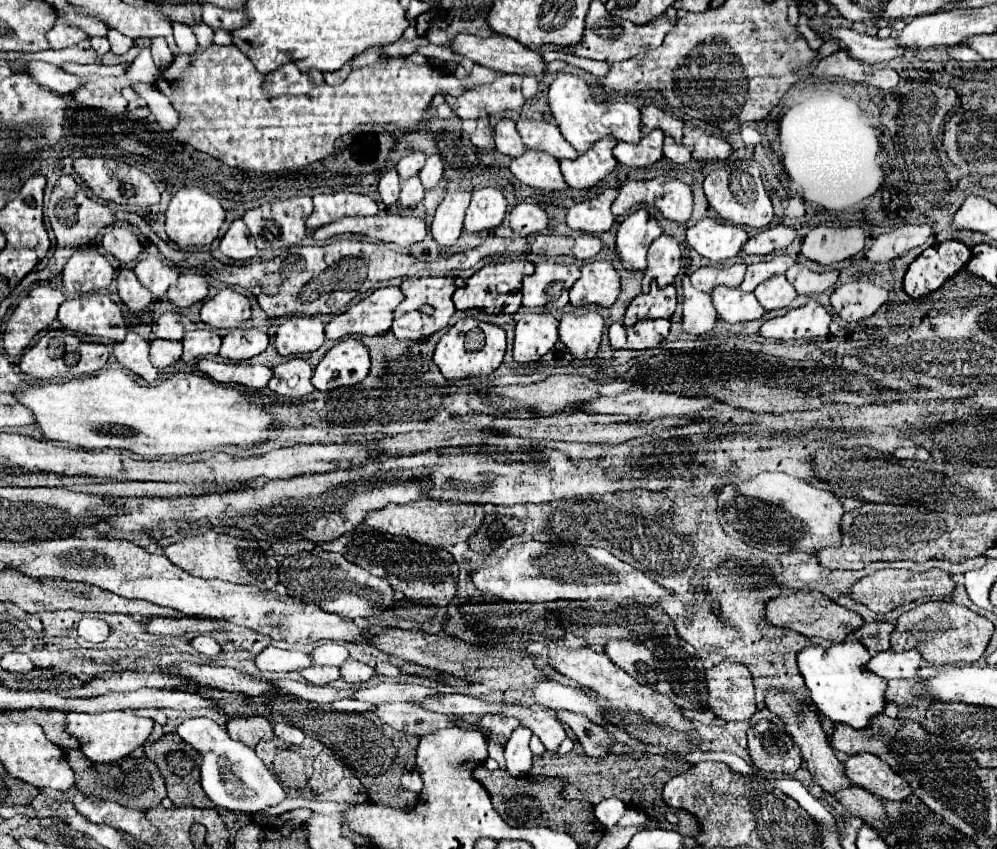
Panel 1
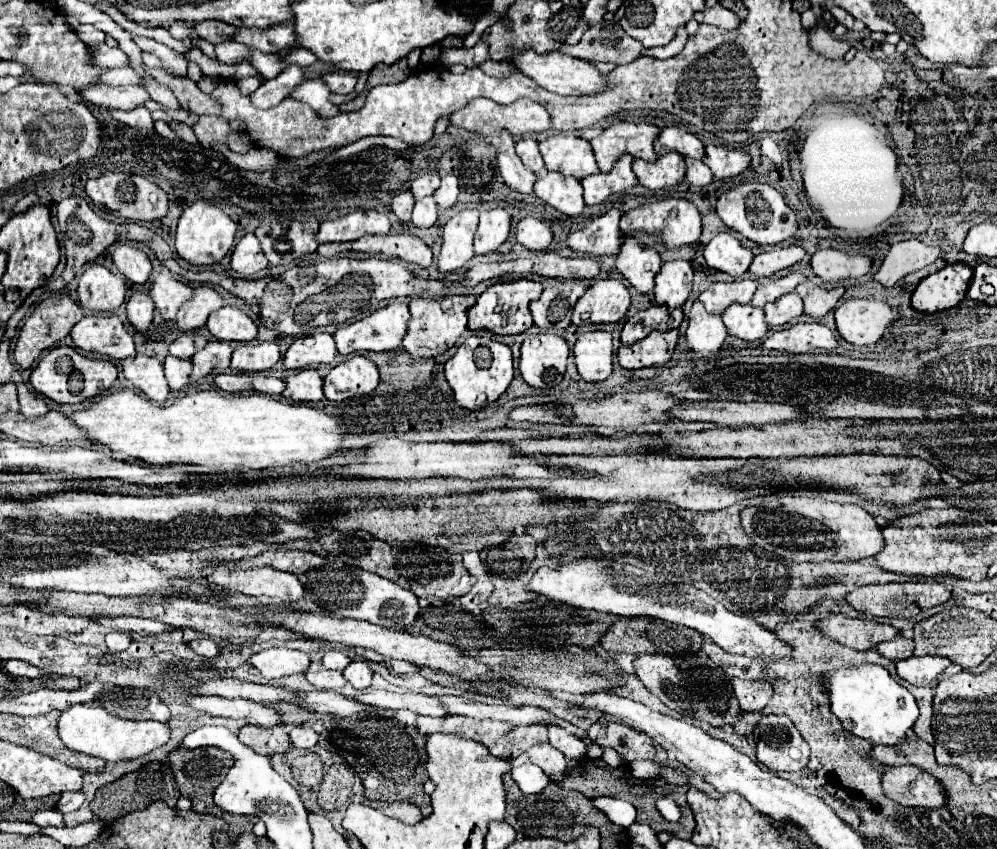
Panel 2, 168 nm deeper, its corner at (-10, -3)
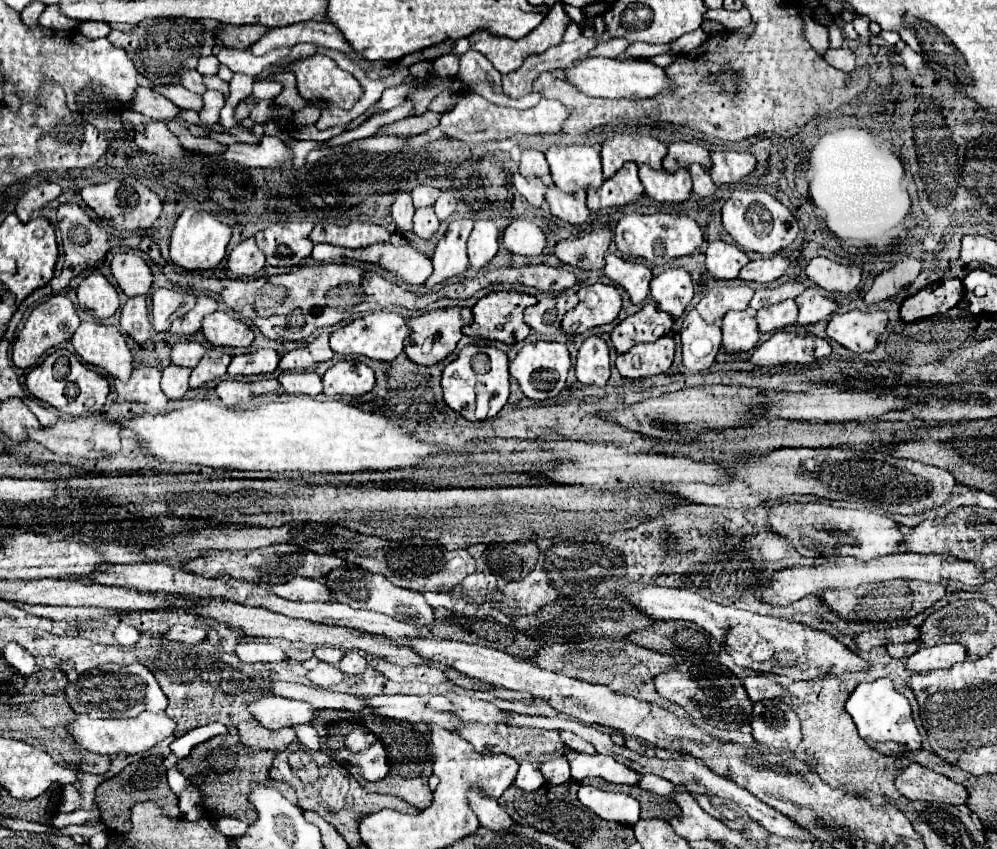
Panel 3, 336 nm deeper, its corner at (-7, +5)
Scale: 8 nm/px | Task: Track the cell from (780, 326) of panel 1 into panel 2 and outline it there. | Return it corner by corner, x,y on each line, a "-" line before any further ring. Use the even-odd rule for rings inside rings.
797,322
785,330
773,332
763,342
763,348
789,354
803,354
813,348
833,352
837,348
837,338
833,336
831,328
821,322

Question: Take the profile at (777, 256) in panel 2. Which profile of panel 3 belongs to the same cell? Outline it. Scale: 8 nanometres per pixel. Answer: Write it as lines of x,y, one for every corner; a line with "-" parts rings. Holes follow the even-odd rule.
774,254
772,258
760,258
754,262
748,262
742,270
740,270
740,280
744,282
760,282
760,284
768,284
778,280
780,276
784,276
786,268
788,268
788,258
784,258
782,254

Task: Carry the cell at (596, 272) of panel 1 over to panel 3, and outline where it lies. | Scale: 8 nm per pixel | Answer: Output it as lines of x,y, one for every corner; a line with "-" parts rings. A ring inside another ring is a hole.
592,284
578,290
578,306
570,310
562,320
564,334
582,334
594,326
612,322
620,308
622,298
614,286

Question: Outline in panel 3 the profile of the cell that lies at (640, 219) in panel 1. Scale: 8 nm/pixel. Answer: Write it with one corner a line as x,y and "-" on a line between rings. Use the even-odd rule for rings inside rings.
608,254
604,274
628,292
628,298
632,304
640,304
650,292
652,272
644,264
618,258
616,254

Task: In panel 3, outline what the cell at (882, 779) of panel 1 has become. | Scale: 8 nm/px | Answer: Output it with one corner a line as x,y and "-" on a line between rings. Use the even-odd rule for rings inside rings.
912,764
898,774
896,788
908,800
932,800
940,804
966,804
968,790
946,776
920,764

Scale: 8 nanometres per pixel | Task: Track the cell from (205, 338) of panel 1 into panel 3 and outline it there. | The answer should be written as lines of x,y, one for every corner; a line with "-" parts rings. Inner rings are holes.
208,348
206,356
202,358
202,364
192,370
190,376
190,388
202,388
208,382
220,380
226,374
226,368
230,364
230,356
222,352
222,348

